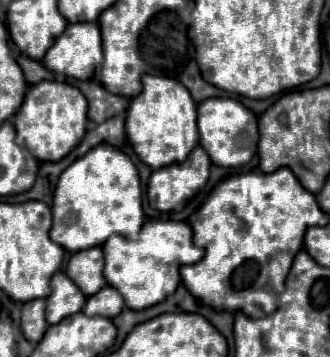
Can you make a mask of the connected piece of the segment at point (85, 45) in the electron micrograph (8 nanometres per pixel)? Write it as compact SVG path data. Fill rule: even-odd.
M94 22L68 24L42 60L50 72L76 80L90 80L100 62L102 38L98 24Z

